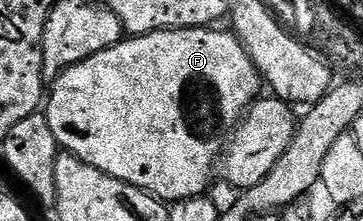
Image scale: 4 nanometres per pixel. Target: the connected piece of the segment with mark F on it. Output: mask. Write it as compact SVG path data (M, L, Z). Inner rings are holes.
M215 26L166 28L163 32L150 32L144 36L124 38L112 48L93 54L88 60L83 60L80 64L65 69L50 85L49 95L45 100L45 115L49 122L49 130L53 130L53 138L59 143L60 149L70 152L77 159L85 161L89 166L93 166L121 182L142 188L144 192L150 192L152 196L157 196L164 202L204 195L208 191L207 187L211 184L211 167L214 164L216 167L217 161L222 157L229 133L238 128L247 109L255 103L260 95L259 84L261 88L259 71L243 48L241 41L232 31L218 32L217 29L218 27Z

